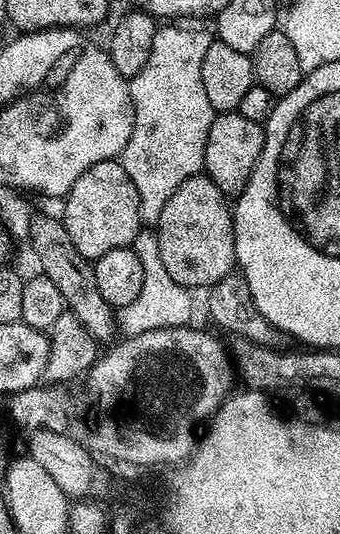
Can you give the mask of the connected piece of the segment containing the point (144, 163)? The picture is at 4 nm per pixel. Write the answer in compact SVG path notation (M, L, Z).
M162 25L155 36L155 44L151 44L151 56L147 56L147 64L143 64L134 78L128 79L135 124L131 140L127 140L127 148L123 148L119 161L127 176L131 176L135 192L139 192L139 216L149 228L156 227L167 200L171 200L171 192L175 192L183 180L194 178L205 169L207 132L211 132L215 117L211 100L207 100L207 92L203 88L203 56L207 56L211 34L205 30L192 30L189 26L192 25Z

